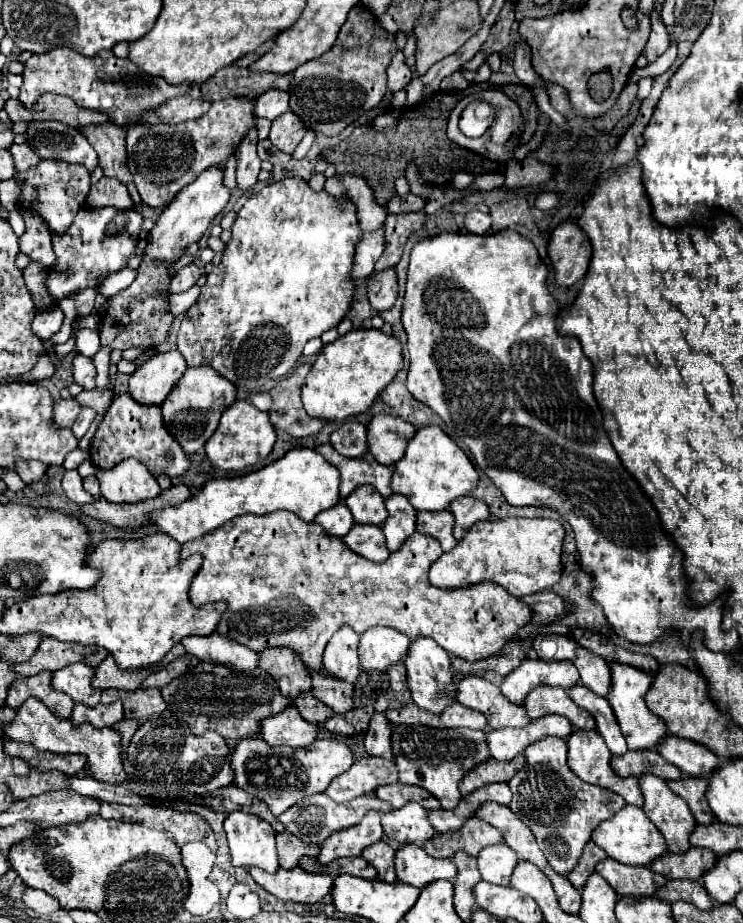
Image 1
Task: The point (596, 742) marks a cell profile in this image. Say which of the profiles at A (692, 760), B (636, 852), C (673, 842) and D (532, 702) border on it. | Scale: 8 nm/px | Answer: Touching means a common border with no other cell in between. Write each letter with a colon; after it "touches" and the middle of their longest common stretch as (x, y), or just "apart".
A: apart
B: touches (634, 805)
C: touches (641, 792)
D: touches (584, 729)

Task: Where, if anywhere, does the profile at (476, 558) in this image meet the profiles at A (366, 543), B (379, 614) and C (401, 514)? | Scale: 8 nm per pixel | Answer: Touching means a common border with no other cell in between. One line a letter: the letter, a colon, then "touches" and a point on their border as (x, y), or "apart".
A: apart
B: touches (467, 586)
C: apart

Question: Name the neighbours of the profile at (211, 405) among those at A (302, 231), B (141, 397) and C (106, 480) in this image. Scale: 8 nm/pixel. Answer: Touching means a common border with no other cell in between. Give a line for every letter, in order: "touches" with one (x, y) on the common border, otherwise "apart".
A: touches (216, 372)
B: touches (174, 386)
C: apart

